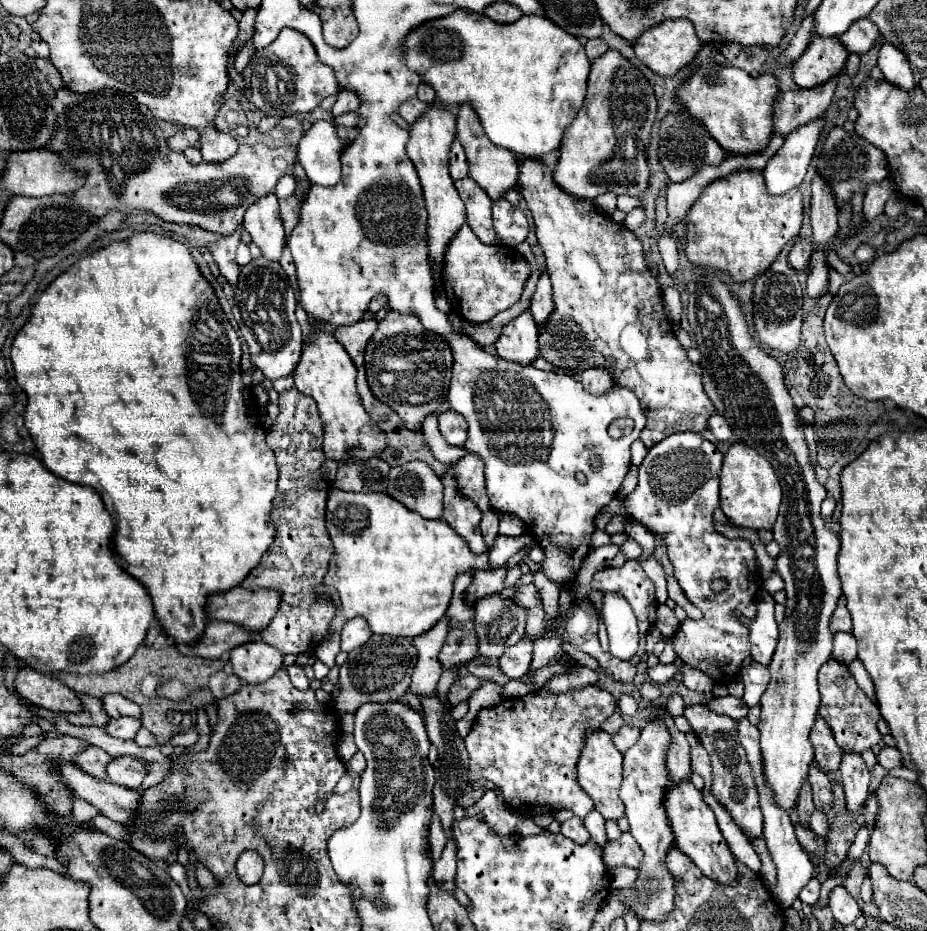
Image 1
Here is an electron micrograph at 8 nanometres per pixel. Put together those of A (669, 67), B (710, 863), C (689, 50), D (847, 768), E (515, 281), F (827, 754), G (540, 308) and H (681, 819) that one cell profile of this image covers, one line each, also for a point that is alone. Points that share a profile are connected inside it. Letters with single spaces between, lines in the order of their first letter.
A C
B H
D
E
F
G

